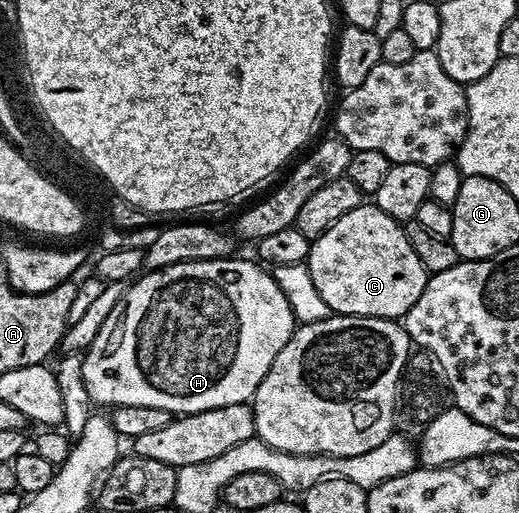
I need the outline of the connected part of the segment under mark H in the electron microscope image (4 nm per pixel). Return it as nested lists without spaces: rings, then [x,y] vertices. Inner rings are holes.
[[[227,258],[225,260],[201,260],[200,262],[176,262],[176,266],[164,266],[146,270],[131,283],[134,284],[123,291],[120,302],[112,306],[112,314],[104,318],[104,326],[96,334],[92,346],[84,353],[84,382],[88,386],[88,394],[95,405],[110,404],[109,406],[156,406],[160,410],[168,410],[172,414],[189,414],[203,412],[220,406],[245,404],[253,397],[260,382],[268,374],[276,354],[284,350],[284,346],[294,334],[296,321],[288,306],[288,298],[284,290],[280,290],[273,275],[261,263],[250,260]]]

